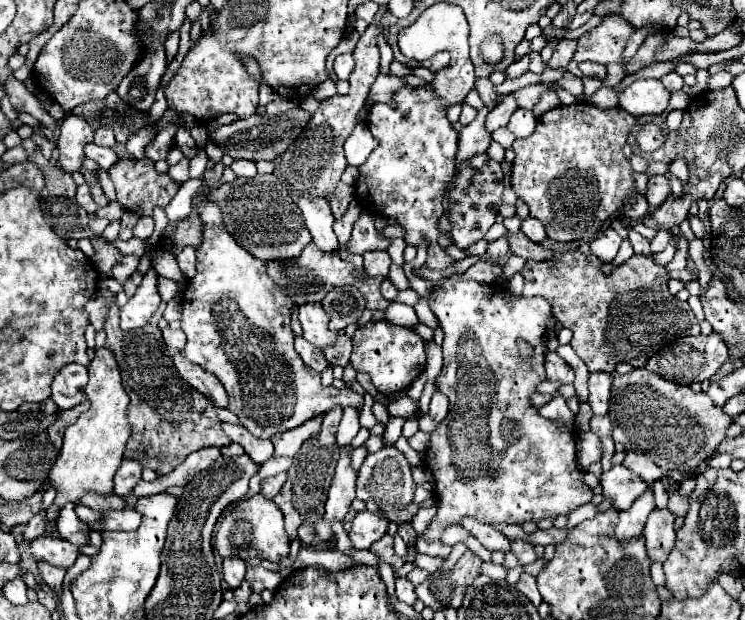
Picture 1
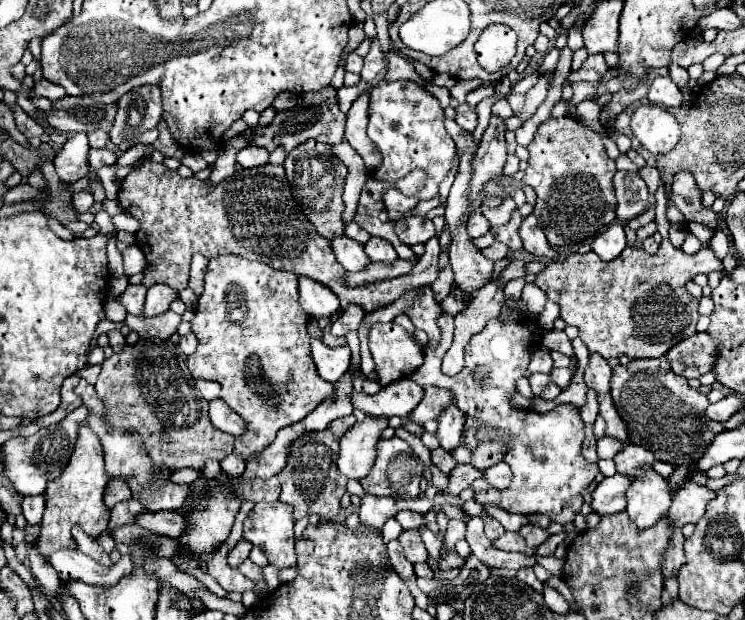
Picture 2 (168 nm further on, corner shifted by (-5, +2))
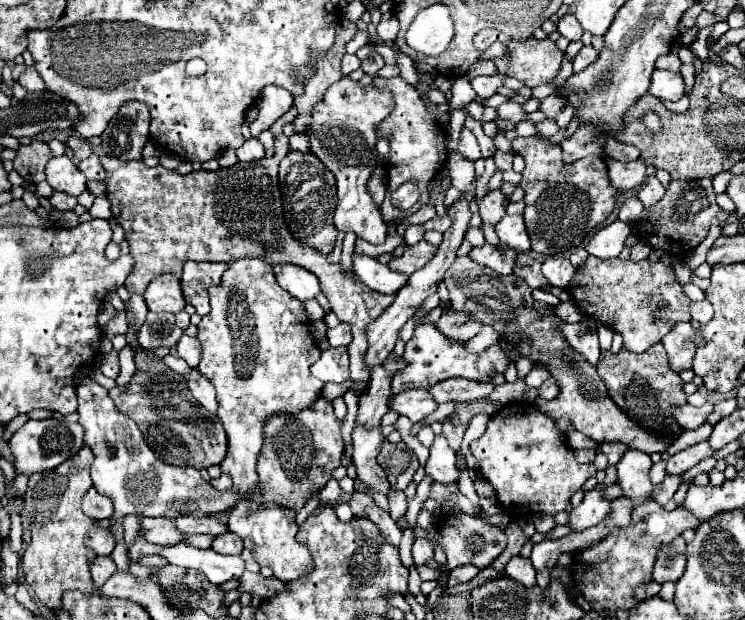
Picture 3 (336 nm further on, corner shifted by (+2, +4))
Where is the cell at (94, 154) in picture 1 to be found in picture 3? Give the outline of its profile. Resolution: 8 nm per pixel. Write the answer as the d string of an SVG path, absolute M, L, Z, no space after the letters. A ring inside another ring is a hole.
M92 153L88 159L80 161L78 169L86 175L86 179L106 179L106 171L104 171L104 167L100 165L100 157L94 155L94 153Z

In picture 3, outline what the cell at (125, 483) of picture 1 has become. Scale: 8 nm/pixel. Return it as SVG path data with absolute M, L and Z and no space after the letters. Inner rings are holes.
M90 487L90 491L82 499L82 511L92 519L100 521L100 519L110 519L114 507L106 495L100 495L94 487Z

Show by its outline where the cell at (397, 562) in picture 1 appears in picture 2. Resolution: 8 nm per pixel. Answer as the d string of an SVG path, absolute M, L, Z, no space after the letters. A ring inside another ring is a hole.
M403 531L399 541L401 541L401 545L405 549L405 555L411 563L427 563L429 553L425 549L425 543L423 543L419 531Z

